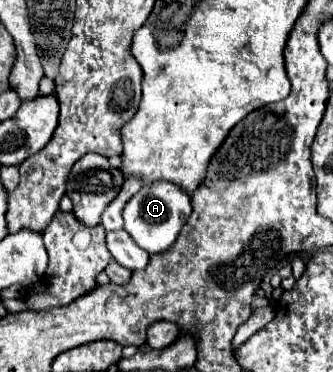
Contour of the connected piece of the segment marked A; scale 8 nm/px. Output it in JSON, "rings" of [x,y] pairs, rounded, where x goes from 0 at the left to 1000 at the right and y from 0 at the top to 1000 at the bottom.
{"rings":[[[468,484],[450,500],[426,505],[414,522],[402,522],[378,554],[372,554],[372,618],[402,640],[402,651],[432,667],[444,683],[474,683],[505,672],[523,645],[535,640],[547,608],[559,602],[565,581],[577,570],[571,527],[553,516],[553,505],[498,489],[498,484]]]}

